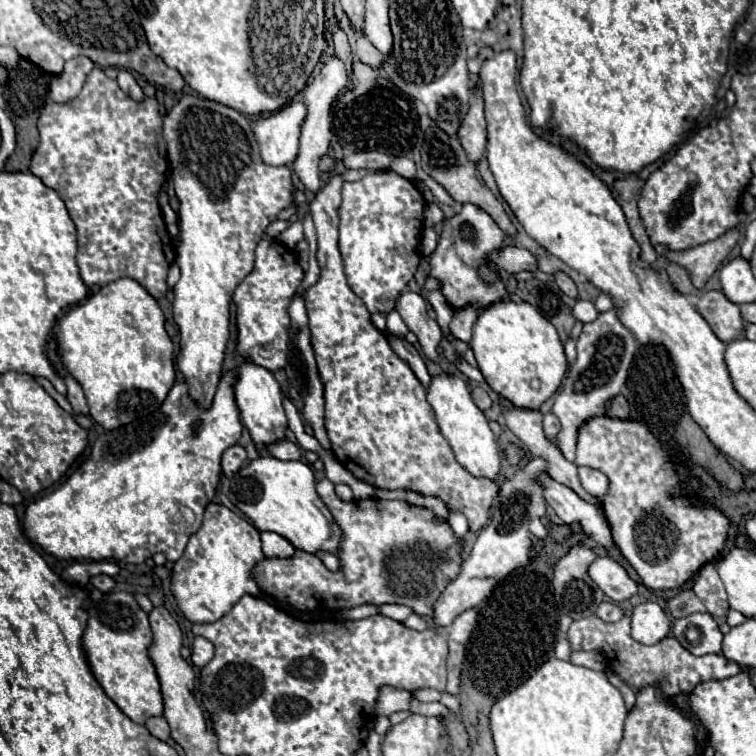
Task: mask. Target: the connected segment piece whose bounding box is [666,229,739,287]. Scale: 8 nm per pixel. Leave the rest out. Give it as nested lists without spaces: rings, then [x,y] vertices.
[[[731,229],[711,243],[697,245],[697,247],[685,249],[685,251],[668,251],[666,258],[683,265],[691,273],[691,279],[695,281],[695,285],[703,287],[707,283],[707,279],[717,271],[721,261],[725,261],[725,257],[729,255],[729,251],[737,243],[737,239],[739,239],[739,231]]]

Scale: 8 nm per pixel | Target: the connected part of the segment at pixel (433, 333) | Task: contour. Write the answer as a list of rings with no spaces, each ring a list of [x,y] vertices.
[[[409,291],[409,293],[403,293],[397,299],[395,311],[401,315],[405,325],[417,335],[423,353],[431,361],[439,363],[437,347],[441,347],[441,335],[443,333],[441,333],[437,321],[429,319],[429,315],[427,315],[427,301],[421,295]]]

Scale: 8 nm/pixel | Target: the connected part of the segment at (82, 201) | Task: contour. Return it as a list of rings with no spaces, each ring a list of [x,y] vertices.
[[[95,67],[81,89],[81,93],[67,101],[47,101],[39,123],[41,141],[33,153],[31,173],[37,175],[47,187],[59,193],[67,211],[77,227],[77,265],[87,285],[105,287],[121,277],[139,281],[155,299],[167,293],[167,271],[175,259],[175,249],[169,243],[165,221],[157,203],[161,185],[167,171],[167,143],[161,133],[159,103],[155,97],[133,101],[115,79],[107,77],[103,69]]]

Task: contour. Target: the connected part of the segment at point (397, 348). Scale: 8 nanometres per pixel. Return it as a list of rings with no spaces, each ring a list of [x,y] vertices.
[[[389,337],[389,343],[391,343],[391,349],[413,369],[415,377],[417,377],[417,379],[421,381],[421,385],[427,389],[429,383],[431,383],[431,375],[429,375],[425,363],[423,363],[421,355],[417,353],[417,349],[415,349],[413,345],[409,345],[407,341],[397,339],[397,337]]]

